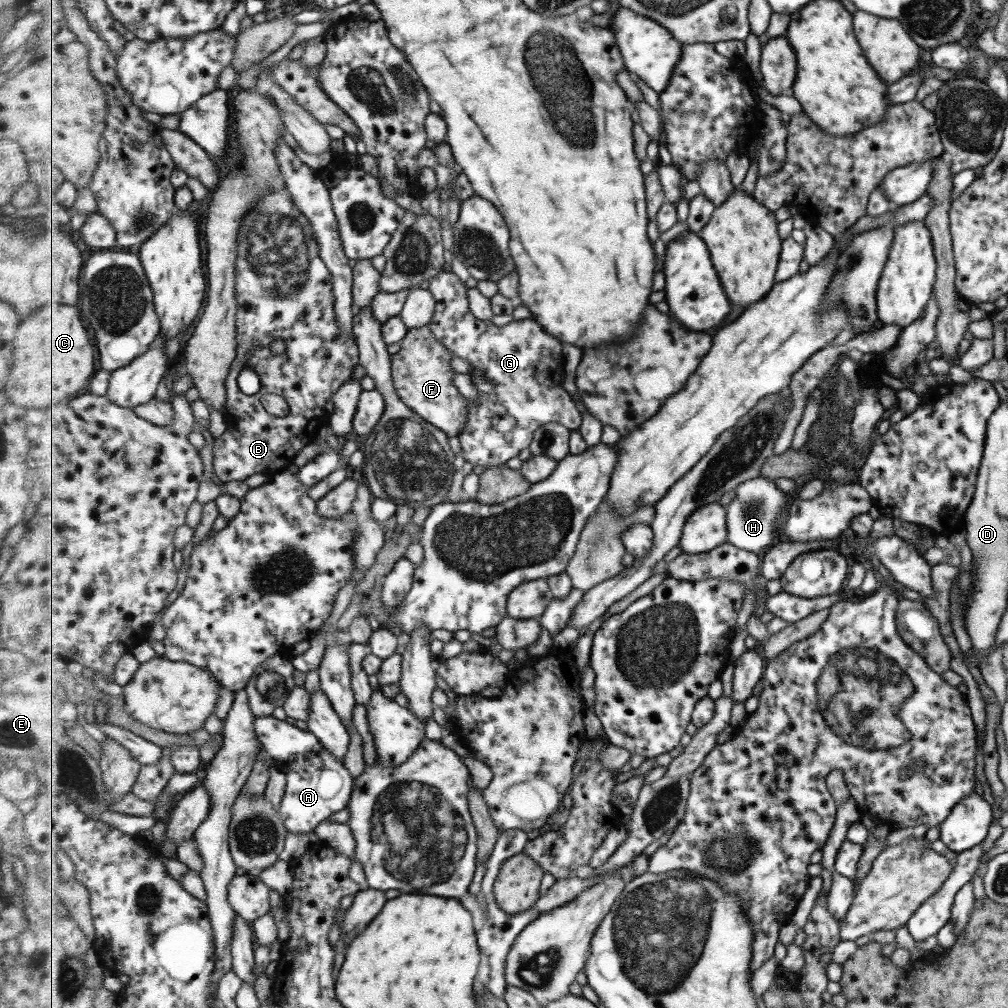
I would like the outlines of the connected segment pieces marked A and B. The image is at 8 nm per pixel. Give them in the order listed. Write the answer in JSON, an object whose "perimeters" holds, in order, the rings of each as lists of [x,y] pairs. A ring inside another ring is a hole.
{"perimeters":[[[[256,716],[255,730],[258,734],[258,740],[263,748],[278,765],[283,767],[286,774],[285,794],[278,812],[283,817],[286,827],[293,833],[306,833],[315,831],[323,822],[327,821],[329,816],[333,816],[339,810],[348,808],[349,801],[355,786],[353,775],[344,765],[339,757],[330,753],[311,731],[299,728],[297,725],[289,724],[285,720],[279,720],[271,716]]],[[[287,190],[273,191],[272,193],[265,193],[265,196],[261,198],[261,202],[257,204],[257,208],[251,209],[248,215],[243,219],[241,225],[239,248],[237,249],[236,260],[236,296],[237,296],[237,356],[233,360],[233,366],[229,370],[229,376],[227,380],[227,409],[225,409],[226,416],[225,422],[228,427],[226,431],[215,440],[213,455],[214,455],[214,473],[217,478],[223,482],[231,482],[233,480],[244,481],[253,476],[253,474],[261,474],[265,476],[273,477],[281,471],[287,470],[287,468],[293,465],[293,459],[307,444],[314,443],[320,436],[320,429],[324,422],[328,420],[328,413],[325,410],[329,399],[336,394],[337,390],[345,384],[345,381],[350,381],[353,376],[353,370],[355,366],[360,364],[360,348],[358,347],[356,339],[353,337],[344,335],[342,328],[337,320],[336,313],[336,296],[334,293],[334,280],[332,272],[325,264],[325,261],[320,257],[320,242],[316,240],[316,232],[314,231],[311,221],[303,211],[296,205],[291,198],[291,195]],[[276,340],[284,340],[286,342],[286,351],[280,355],[277,354],[272,347],[273,342]],[[253,342],[259,342],[261,347],[255,347]],[[245,367],[254,368],[262,376],[261,391],[257,394],[245,394],[241,392],[238,385],[238,378],[241,370]],[[263,394],[278,394],[283,397],[288,404],[289,412],[286,419],[276,418],[273,414],[269,414],[265,410],[265,406],[261,404],[261,396]]]]}

